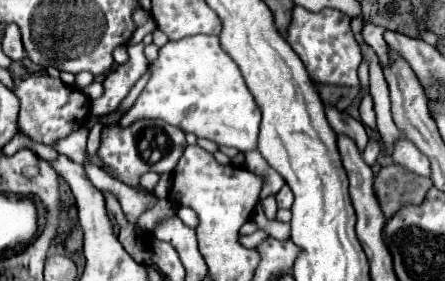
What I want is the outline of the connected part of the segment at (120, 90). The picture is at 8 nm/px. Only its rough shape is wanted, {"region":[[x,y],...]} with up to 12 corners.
{"region":[[144,44],[128,46],[130,60],[104,80],[92,114],[112,112],[148,70]]}

